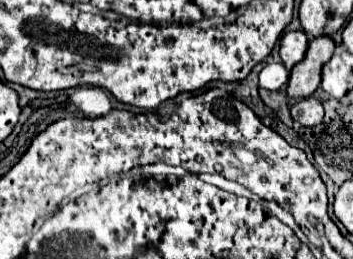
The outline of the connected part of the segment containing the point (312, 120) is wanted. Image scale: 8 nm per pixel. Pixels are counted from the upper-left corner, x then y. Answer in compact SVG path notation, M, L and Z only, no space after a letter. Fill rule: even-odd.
M307 97L307 99L295 101L291 105L291 117L295 123L299 123L303 127L315 127L323 121L323 107L317 99Z

